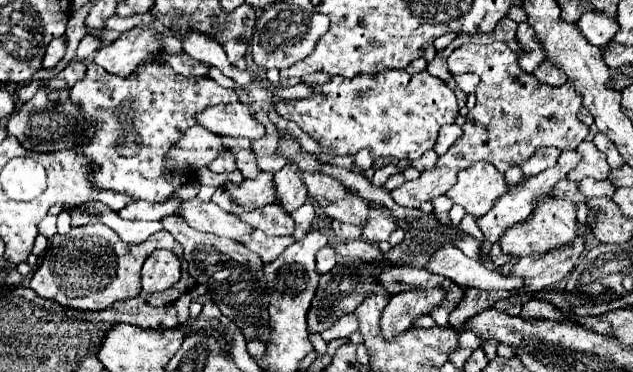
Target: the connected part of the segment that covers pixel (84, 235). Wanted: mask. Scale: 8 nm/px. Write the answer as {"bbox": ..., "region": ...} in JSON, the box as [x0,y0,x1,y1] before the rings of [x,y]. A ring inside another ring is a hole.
{"bbox":[30,224,196,310],"region":[[[84,224],[74,226],[66,236],[56,234],[30,280],[30,288],[48,300],[54,300],[62,306],[70,306],[76,310],[104,310],[118,300],[136,298],[142,292],[140,270],[144,260],[158,248],[172,250],[182,262],[182,278],[164,292],[154,292],[148,296],[148,304],[152,306],[168,306],[174,304],[184,292],[190,292],[196,286],[196,280],[188,274],[188,266],[184,264],[182,246],[164,230],[152,234],[142,244],[124,244],[108,226],[104,224]]]}

